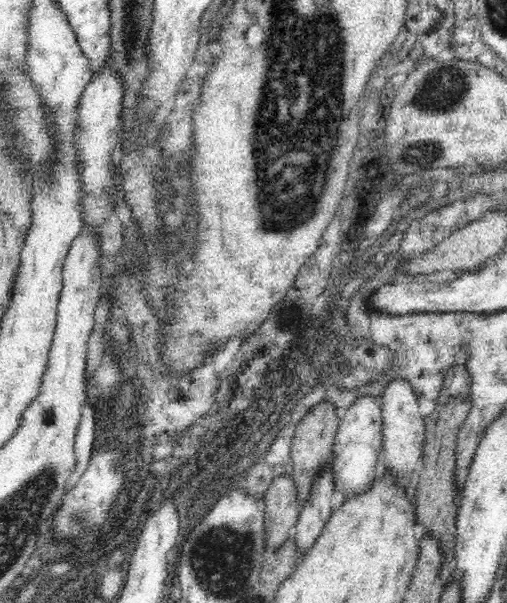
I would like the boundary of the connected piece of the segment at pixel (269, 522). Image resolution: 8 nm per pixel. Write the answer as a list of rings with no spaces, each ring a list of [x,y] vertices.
[[[292,472],[276,476],[262,498],[266,504],[266,549],[272,552],[289,540],[299,517],[299,499]]]

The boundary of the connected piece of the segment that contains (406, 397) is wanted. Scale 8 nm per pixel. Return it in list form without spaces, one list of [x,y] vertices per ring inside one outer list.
[[[394,378],[380,397],[382,401],[382,448],[381,462],[398,469],[404,479],[414,476],[414,482],[422,469],[418,460],[422,458],[425,443],[425,418],[420,413],[417,396],[412,385],[403,378]]]

